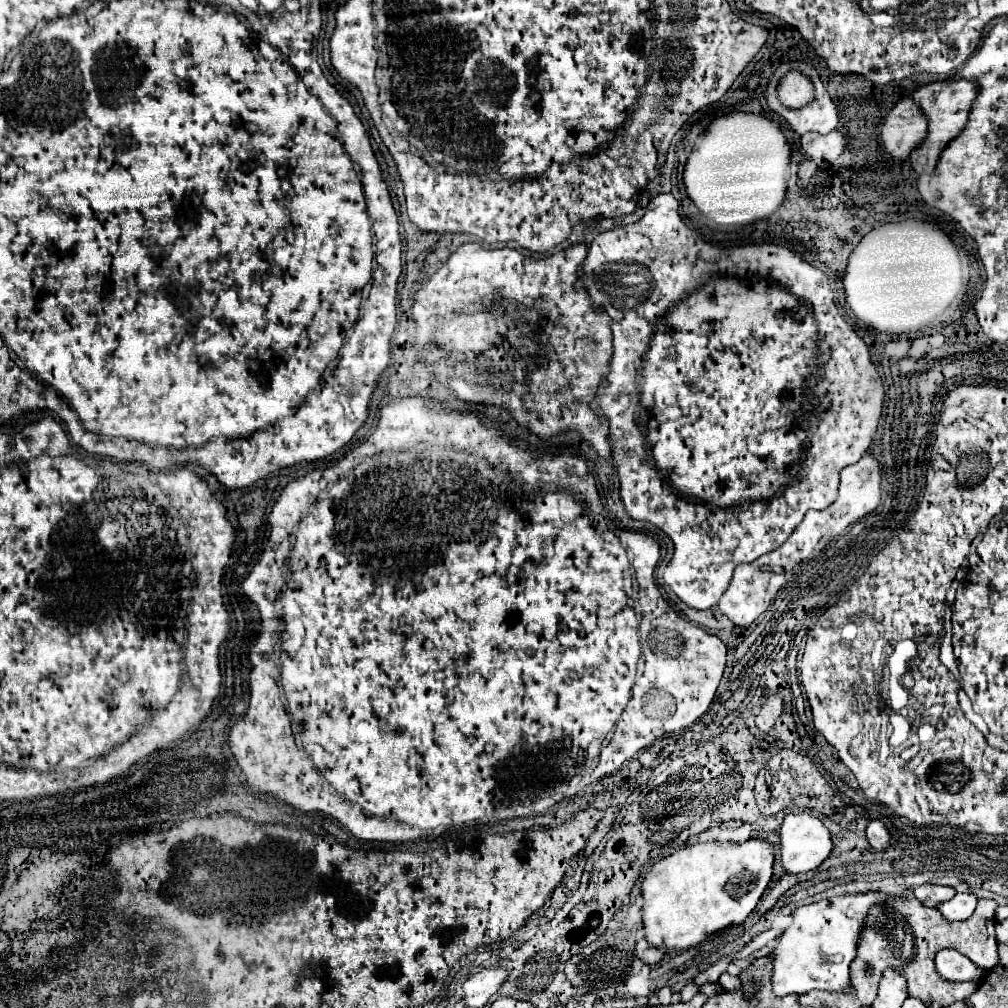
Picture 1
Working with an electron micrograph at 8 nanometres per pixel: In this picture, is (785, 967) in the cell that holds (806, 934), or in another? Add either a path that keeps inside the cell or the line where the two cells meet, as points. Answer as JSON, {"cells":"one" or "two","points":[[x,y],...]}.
{"cells":"one","points":[[794,949]]}

